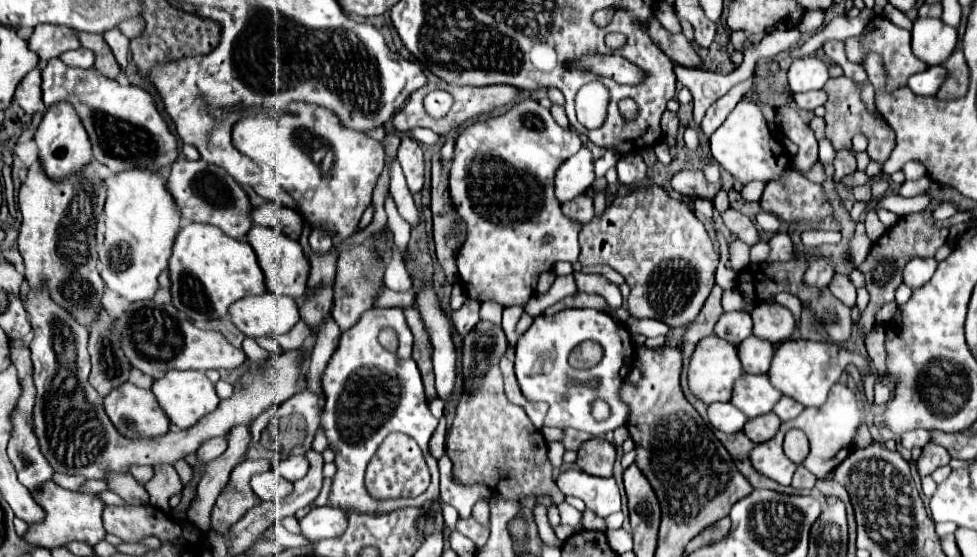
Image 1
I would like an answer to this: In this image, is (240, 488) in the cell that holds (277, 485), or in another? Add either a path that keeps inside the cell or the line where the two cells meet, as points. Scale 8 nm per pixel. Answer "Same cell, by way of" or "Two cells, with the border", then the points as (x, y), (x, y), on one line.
Two cells, with the border (260, 501), (260, 498), (251, 488), (251, 480), (256, 475), (264, 474), (272, 467)

